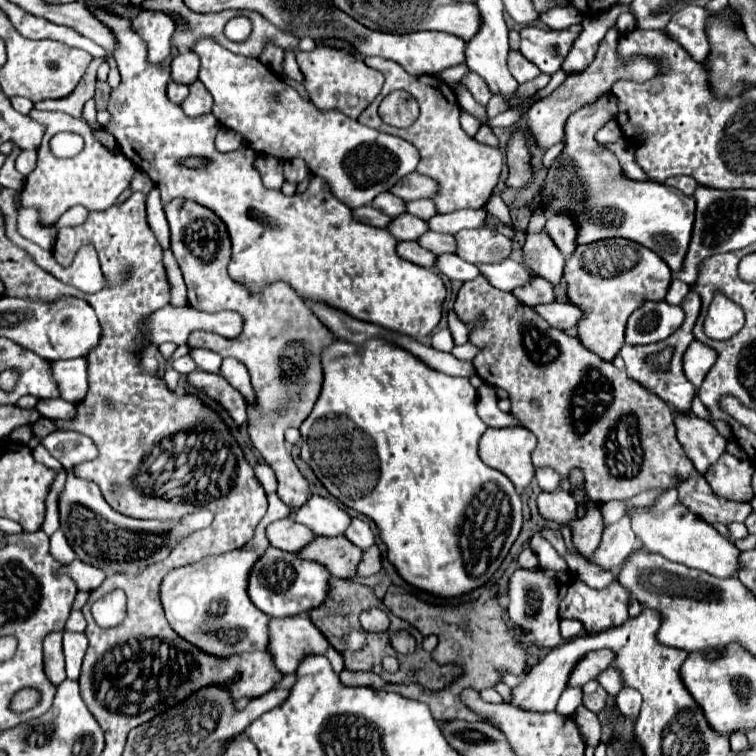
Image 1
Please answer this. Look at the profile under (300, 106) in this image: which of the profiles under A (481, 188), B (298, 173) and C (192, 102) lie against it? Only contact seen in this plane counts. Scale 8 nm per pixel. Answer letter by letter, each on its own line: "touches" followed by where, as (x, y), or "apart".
A: touches (395, 135)
B: touches (303, 163)
C: touches (208, 92)

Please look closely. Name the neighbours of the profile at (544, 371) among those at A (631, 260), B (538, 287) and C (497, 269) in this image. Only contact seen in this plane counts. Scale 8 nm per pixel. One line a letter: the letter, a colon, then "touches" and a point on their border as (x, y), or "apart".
A: touches (590, 351)
B: touches (520, 300)
C: touches (491, 284)

